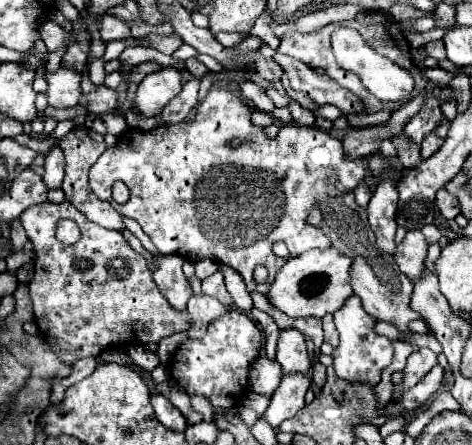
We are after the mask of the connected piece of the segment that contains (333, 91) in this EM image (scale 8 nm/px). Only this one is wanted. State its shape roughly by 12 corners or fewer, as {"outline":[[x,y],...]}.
{"outline":[[274,53],[292,89],[318,105],[342,113],[362,111],[362,103],[330,77],[318,75],[294,57]]}

